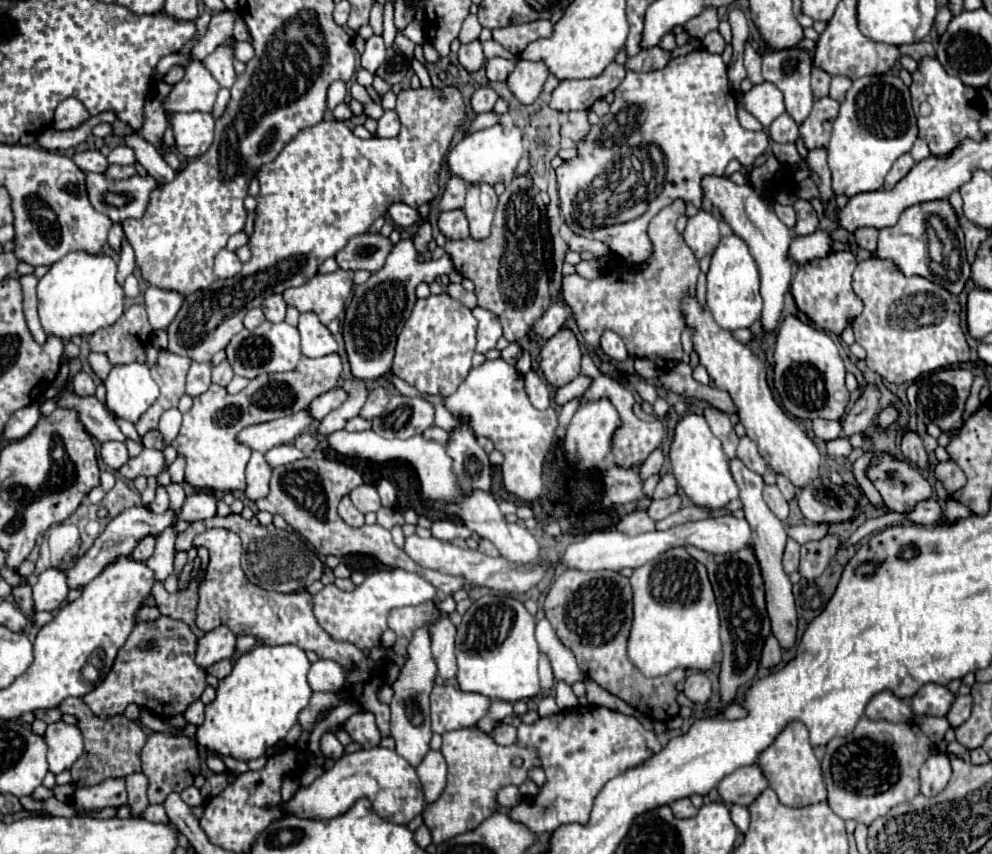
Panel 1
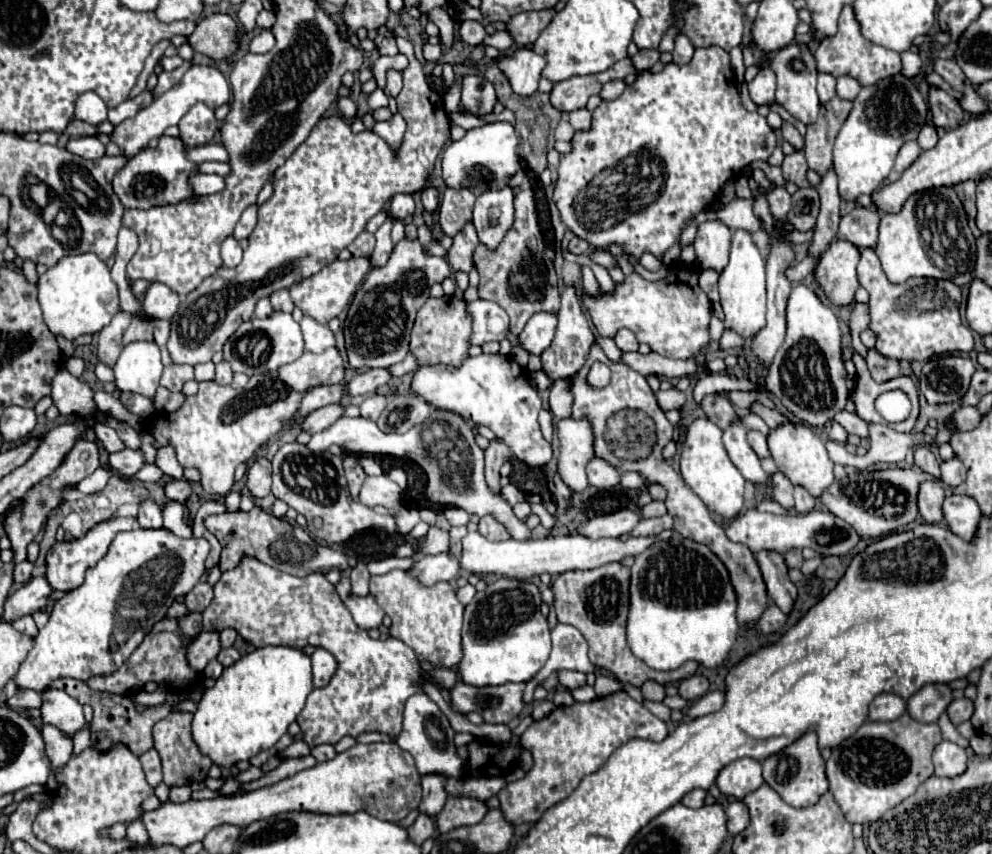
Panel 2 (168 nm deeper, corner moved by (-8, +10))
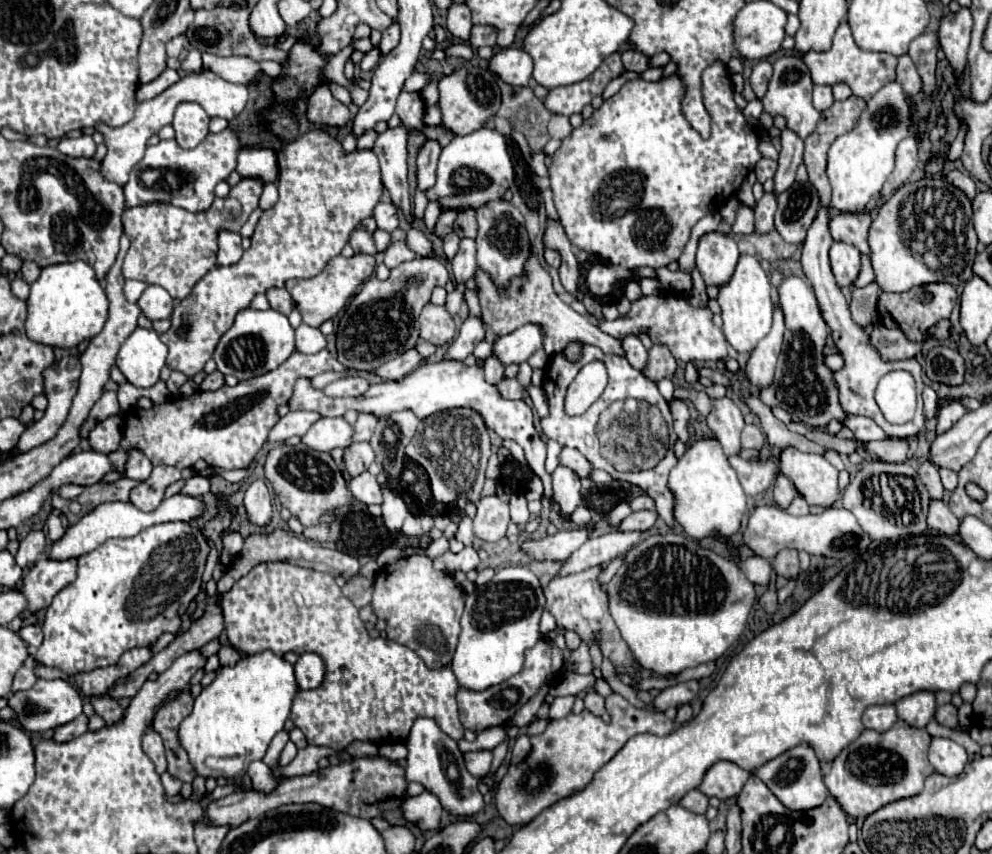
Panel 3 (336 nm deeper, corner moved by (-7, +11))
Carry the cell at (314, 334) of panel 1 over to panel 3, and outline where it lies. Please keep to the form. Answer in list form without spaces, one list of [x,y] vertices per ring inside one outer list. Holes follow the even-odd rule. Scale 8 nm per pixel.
[[[302,323],[296,329],[296,351],[300,353],[318,353],[326,347],[326,337],[320,329]]]

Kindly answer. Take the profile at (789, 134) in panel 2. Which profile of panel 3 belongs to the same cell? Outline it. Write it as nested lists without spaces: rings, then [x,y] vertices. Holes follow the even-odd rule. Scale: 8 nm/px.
[[[784,129],[782,131],[782,149],[780,149],[780,159],[778,159],[778,171],[774,175],[774,191],[782,193],[794,183],[794,175],[798,165],[802,163],[802,153],[804,153],[804,141],[792,131]]]

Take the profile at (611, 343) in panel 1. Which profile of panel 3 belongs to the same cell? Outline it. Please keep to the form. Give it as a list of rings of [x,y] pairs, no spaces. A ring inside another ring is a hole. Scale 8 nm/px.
[[[624,337],[622,339],[622,347],[624,347],[624,351],[626,351],[626,359],[630,361],[630,365],[634,367],[634,369],[642,369],[644,365],[646,365],[646,349],[644,349],[644,345],[640,343],[640,339],[638,337]]]

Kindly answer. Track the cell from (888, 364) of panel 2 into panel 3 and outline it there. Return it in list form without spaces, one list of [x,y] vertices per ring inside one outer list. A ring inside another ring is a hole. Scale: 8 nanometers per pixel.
[[[874,325],[870,333],[870,345],[878,351],[884,361],[902,361],[920,353],[922,345],[910,343],[902,331],[886,329],[884,325]]]

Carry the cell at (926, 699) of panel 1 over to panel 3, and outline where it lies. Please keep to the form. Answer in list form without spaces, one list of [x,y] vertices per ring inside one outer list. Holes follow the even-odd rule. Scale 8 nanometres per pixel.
[[[918,691],[894,703],[898,717],[912,727],[926,727],[936,713],[936,697],[932,691]]]

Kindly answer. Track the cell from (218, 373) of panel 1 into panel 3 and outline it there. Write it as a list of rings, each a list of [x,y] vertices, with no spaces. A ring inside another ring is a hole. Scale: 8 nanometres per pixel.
[[[220,371],[210,373],[210,375],[202,381],[202,385],[200,385],[202,391],[214,391],[214,389],[220,389],[220,387],[224,387],[224,375],[222,375]]]

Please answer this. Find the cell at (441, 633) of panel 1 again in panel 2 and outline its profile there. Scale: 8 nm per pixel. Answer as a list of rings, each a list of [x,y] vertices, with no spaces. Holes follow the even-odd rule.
[[[391,570],[383,576],[371,576],[371,596],[391,618],[389,634],[409,648],[415,650],[419,660],[427,660],[433,668],[453,668],[461,660],[461,624],[463,624],[463,604],[455,596],[455,586],[451,582],[439,582],[433,586],[423,586],[409,570]]]

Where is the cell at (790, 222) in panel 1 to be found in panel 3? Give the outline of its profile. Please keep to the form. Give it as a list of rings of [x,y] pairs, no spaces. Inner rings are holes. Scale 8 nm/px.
[[[774,191],[764,193],[762,199],[754,207],[756,215],[756,231],[758,233],[768,233],[774,229],[774,213],[778,209],[778,195]]]

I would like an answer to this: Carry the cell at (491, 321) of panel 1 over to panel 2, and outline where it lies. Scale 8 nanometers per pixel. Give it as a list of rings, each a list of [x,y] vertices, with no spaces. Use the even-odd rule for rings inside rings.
[[[475,300],[467,304],[467,312],[473,320],[471,344],[485,344],[489,340],[503,340],[509,332],[509,316],[507,312],[489,300]]]

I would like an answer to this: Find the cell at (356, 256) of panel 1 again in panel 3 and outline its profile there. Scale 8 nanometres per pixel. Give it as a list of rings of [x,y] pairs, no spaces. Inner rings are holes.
[[[356,229],[350,237],[350,247],[356,251],[356,253],[368,253],[368,255],[376,255],[376,247],[374,247],[374,241],[372,241],[372,235],[364,229]]]

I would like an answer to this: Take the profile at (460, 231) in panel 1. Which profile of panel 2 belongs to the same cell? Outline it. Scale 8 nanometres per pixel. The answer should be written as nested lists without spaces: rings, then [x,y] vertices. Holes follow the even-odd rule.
[[[469,224],[465,226],[455,238],[453,238],[453,246],[447,254],[447,262],[455,272],[469,272],[473,268],[473,250],[477,248],[479,240],[477,240],[477,232],[475,226]]]

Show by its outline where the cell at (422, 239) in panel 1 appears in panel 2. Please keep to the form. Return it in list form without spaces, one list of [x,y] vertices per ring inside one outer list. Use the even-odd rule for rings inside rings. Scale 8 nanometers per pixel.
[[[427,186],[421,190],[421,200],[427,212],[433,212],[439,206],[439,192],[433,186]]]

